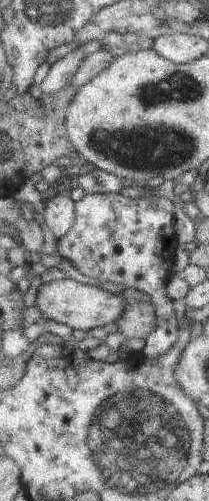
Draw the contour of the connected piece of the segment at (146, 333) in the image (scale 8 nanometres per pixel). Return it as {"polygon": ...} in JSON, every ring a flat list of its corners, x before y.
{"polygon":[[132,301,124,317,116,324,124,337,146,341,156,331,158,318,154,307,148,303]]}

